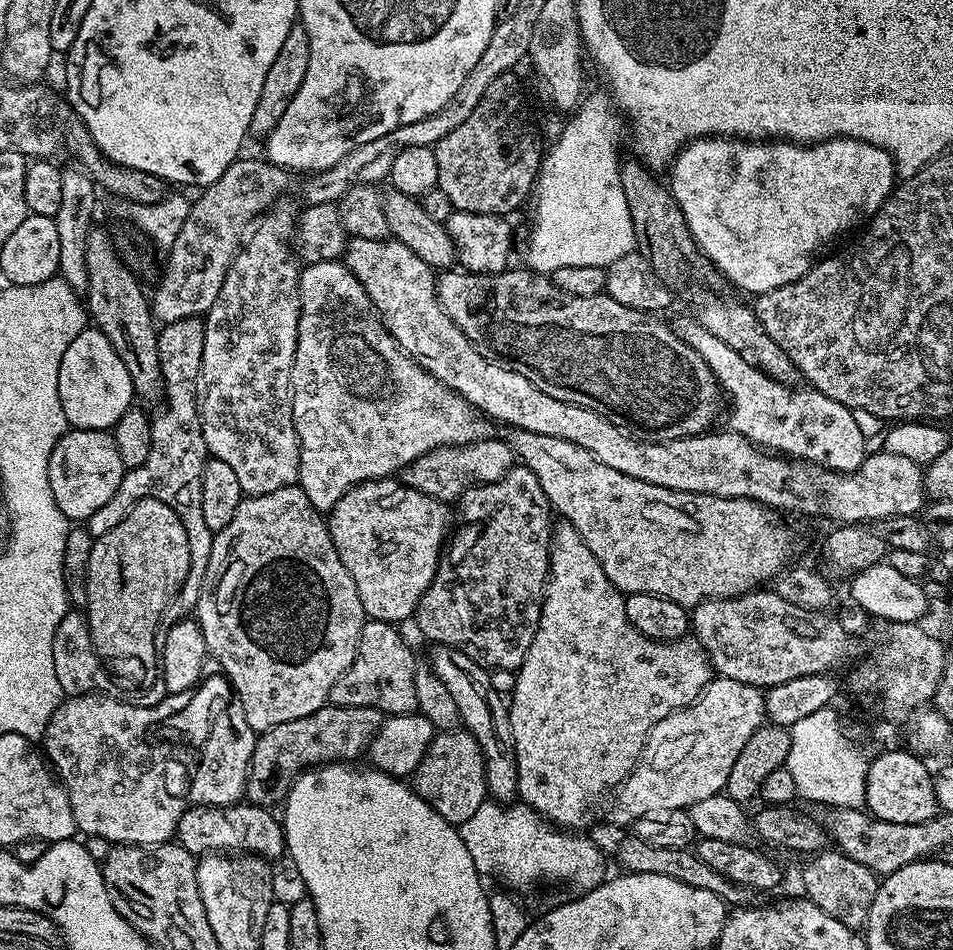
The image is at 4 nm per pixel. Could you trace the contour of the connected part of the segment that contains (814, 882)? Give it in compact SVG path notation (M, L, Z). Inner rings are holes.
M825 850L807 857L804 869L800 872L800 880L804 883L803 895L817 904L826 914L838 918L848 928L863 929L868 923L870 906L874 902L874 894L878 894L880 880L862 862L854 862L854 858L844 855L839 850Z

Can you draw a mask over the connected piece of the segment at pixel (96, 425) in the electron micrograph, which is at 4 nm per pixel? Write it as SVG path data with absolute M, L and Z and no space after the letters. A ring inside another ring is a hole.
M86 326L74 342L70 342L66 354L62 354L62 366L58 366L58 398L62 398L62 410L66 413L69 425L82 430L111 430L116 427L118 418L133 407L134 389L130 374L126 374L126 366L122 358L118 358L118 350L110 346L110 338L102 334L95 326Z

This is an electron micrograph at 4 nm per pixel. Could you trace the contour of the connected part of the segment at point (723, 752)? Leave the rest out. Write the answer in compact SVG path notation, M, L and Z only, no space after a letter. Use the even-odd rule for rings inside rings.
M725 676L709 679L695 702L679 708L674 714L662 718L658 726L654 726L636 768L621 782L620 787L615 789L613 822L632 826L638 818L651 814L654 810L691 810L694 802L721 795L730 778L734 761L738 754L742 754L742 746L746 746L746 742L750 742L750 734L754 734L754 730L758 730L765 723L764 697L765 693L761 689L746 682L734 682Z

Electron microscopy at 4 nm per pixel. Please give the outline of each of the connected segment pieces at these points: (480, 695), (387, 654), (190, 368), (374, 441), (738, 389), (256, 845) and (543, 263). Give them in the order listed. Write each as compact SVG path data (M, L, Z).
M432 644L432 660L430 666L438 678L450 690L458 706L456 711L459 723L478 742L484 755L486 766L486 782L488 783L488 796L497 802L512 802L517 799L518 793L518 766L516 765L516 751L510 730L508 706L501 689L492 685L489 669L478 666L474 658L466 658L462 650L454 650L454 646L445 644Z
M365 619L354 662L330 686L329 704L338 706L370 706L385 717L401 716L417 711L418 694L414 694L414 674L418 667L412 648L400 637L401 629L384 620Z
M199 316L182 318L178 322L165 324L158 332L158 358L160 359L160 379L162 381L162 405L164 409L152 416L150 426L150 454L142 466L127 469L110 502L98 510L86 522L89 532L99 534L114 530L122 518L140 500L149 496L155 500L166 502L178 518L182 518L182 526L186 526L186 538L190 542L190 570L186 574L186 582L178 590L175 603L180 604L179 615L184 618L191 617L198 606L198 598L202 594L202 578L206 578L206 566L210 562L210 550L212 549L213 532L210 526L206 526L206 517L202 515L202 474L208 465L209 454L206 446L206 438L202 434L202 422L200 421L200 401L198 399L198 381L202 370L202 342L204 341L204 322Z
M340 260L304 264L300 269L300 321L298 322L298 342L292 367L292 417L300 439L298 486L321 514L331 512L338 498L342 498L342 494L349 492L355 484L395 477L403 473L407 464L412 464L419 456L435 448L445 448L451 444L476 444L489 435L488 427L490 427L489 421L476 411L470 401L447 388L438 378L434 378L425 368L418 366L418 362L414 362L400 349L396 339L388 333L386 326L380 320L380 315L372 307L366 290L362 290L362 282L358 282L358 278L354 278L347 264Z
M680 316L674 320L674 330L704 359L706 366L710 366L714 378L720 383L720 391L726 397L727 407L728 404L732 407L726 412L727 427L731 431L766 452L803 460L805 464L818 464L821 468L829 468L832 472L853 472L858 470L858 466L862 466L866 455L865 438L854 422L851 408L842 406L842 402L834 402L834 398L826 398L826 394L817 392L811 386L796 387L767 376L762 370L750 366L750 362L745 362L736 351L730 350L726 342L714 338L714 334L710 334L710 330L706 330L706 326L702 326L699 319L692 317L691 320L688 316Z
M251 802L232 804L228 808L185 807L176 827L175 839L193 854L255 854L273 862L285 855L284 826L277 813Z
M581 103L572 121L560 132L552 149L543 153L540 174L536 178L532 204L532 229L528 232L527 267L533 272L551 274L562 266L594 266L607 269L618 258L637 247L634 226L622 194L620 160L616 156L616 116L608 104Z

